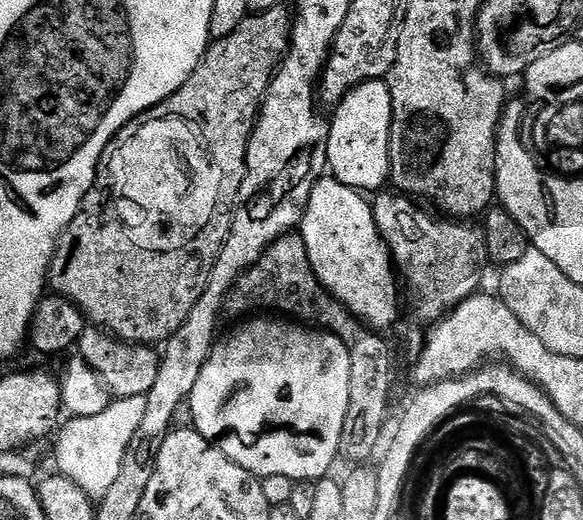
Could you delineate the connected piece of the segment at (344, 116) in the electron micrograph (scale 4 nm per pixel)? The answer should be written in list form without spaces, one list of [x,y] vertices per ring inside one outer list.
[[[387,80],[363,81],[363,83],[351,89],[350,92],[340,100],[340,104],[335,106],[333,113],[336,114],[331,114],[330,128],[328,130],[328,169],[330,170],[331,176],[335,177],[337,181],[341,181],[346,187],[357,191],[369,191],[368,189],[372,189],[371,191],[383,190],[385,186],[389,184],[392,171],[392,164],[388,158],[390,155],[390,131],[392,130],[392,100],[390,99]]]

